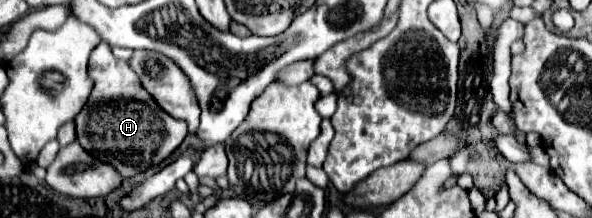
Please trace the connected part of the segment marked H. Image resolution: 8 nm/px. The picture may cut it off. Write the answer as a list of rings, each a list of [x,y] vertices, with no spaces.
[[[101,42],[91,52],[89,76],[93,80],[93,92],[89,104],[75,118],[77,142],[101,162],[115,166],[123,178],[161,164],[185,140],[187,124],[171,118],[157,106],[129,64],[111,54],[109,44]]]

